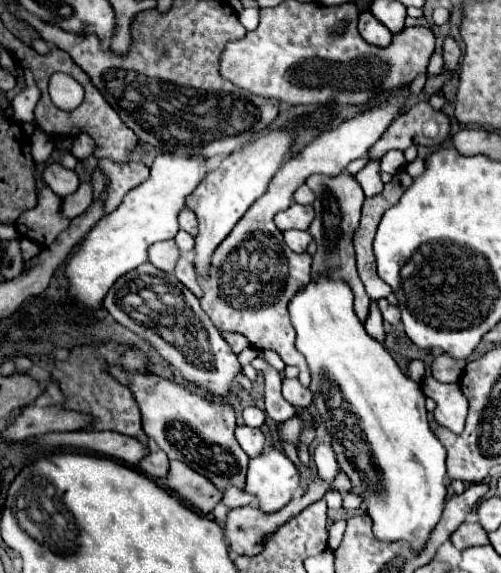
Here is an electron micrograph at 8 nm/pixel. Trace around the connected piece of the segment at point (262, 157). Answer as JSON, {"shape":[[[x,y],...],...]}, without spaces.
{"shape":[[[273,130],[255,142],[247,144],[245,148],[237,150],[235,154],[229,154],[219,168],[205,174],[205,178],[199,182],[199,186],[187,196],[187,208],[191,208],[199,220],[199,228],[203,236],[195,238],[195,268],[199,274],[207,274],[209,258],[219,246],[219,242],[233,230],[233,226],[241,220],[241,216],[247,212],[247,208],[267,190],[269,180],[275,176],[275,172],[281,168],[285,154],[289,152],[293,142],[293,136],[285,130]]]}

